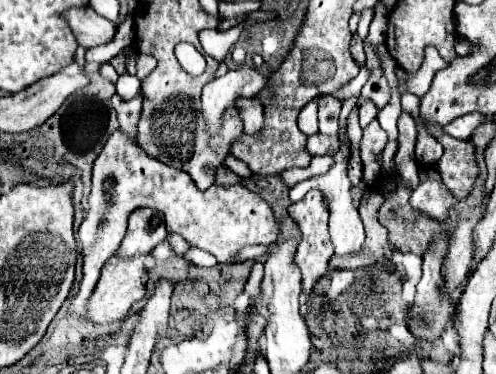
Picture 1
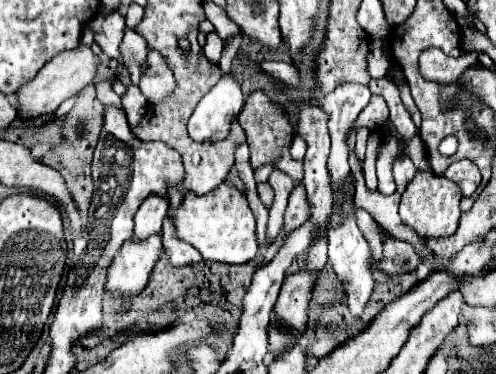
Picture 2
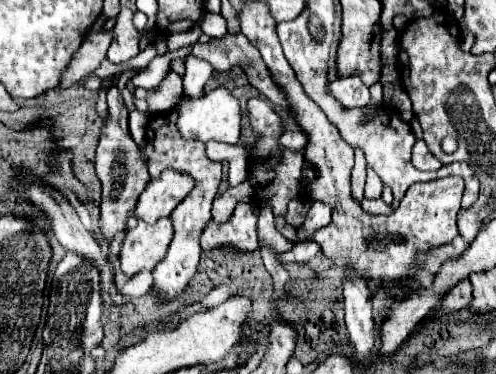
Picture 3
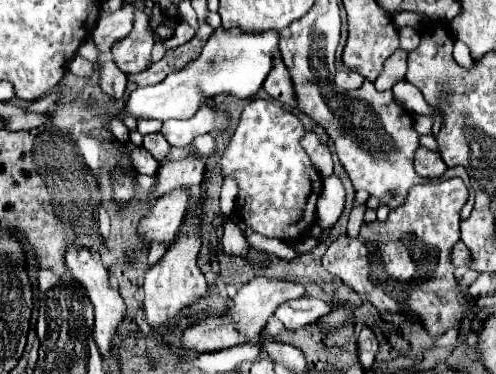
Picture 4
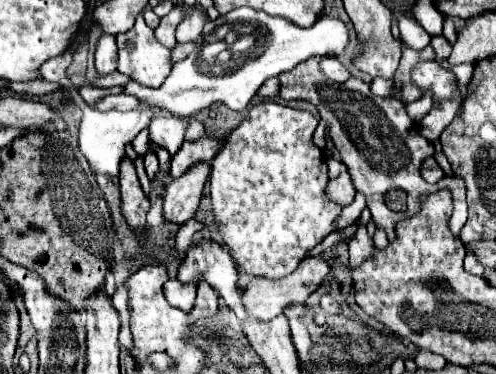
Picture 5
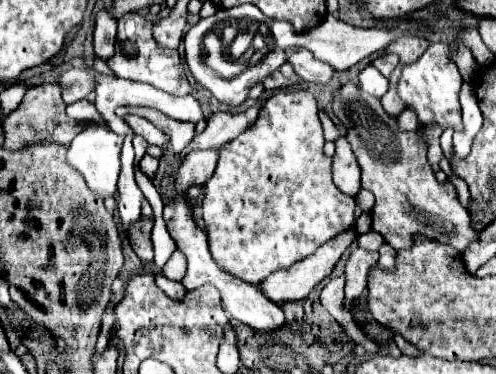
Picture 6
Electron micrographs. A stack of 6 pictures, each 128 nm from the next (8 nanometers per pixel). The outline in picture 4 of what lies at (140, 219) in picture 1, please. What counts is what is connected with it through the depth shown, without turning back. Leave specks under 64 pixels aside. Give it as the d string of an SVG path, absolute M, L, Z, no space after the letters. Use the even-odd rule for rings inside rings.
M188 154L182 160L166 162L158 168L158 186L156 196L164 196L168 190L174 190L178 186L198 186L206 172L206 160L200 154Z

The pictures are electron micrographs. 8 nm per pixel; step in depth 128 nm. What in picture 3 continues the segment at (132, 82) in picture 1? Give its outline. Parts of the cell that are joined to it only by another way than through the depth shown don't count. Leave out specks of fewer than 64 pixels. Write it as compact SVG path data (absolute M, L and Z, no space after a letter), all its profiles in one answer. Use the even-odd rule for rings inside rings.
M132 110L130 112L130 134L134 138L134 142L138 146L144 144L144 138L146 138L146 126L148 126L148 118L144 114L140 114L138 110Z

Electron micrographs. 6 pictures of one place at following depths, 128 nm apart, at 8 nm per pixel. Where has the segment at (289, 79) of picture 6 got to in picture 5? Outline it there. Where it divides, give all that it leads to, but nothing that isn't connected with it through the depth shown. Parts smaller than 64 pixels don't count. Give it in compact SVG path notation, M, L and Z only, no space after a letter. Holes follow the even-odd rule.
M312 58L304 64L298 64L290 72L290 80L280 78L280 96L284 100L310 100L318 106L320 118L328 122L330 126L330 138L334 140L334 146L340 150L342 162L348 166L354 188L366 194L368 210L372 212L372 220L376 228L382 228L388 234L388 240L396 240L396 224L418 214L422 210L422 198L430 196L438 190L448 190L452 194L454 212L448 220L448 228L454 236L460 236L462 226L466 224L466 186L462 178L448 178L444 176L436 184L428 184L420 170L426 158L434 156L435 150L431 142L428 142L418 132L418 126L408 118L404 104L394 100L392 96L382 98L374 96L370 92L368 82L360 78L350 78L344 84L332 82L324 78L318 72L318 60ZM378 130L380 142L378 142ZM392 130L392 132L390 132ZM384 136L384 142L382 142Z

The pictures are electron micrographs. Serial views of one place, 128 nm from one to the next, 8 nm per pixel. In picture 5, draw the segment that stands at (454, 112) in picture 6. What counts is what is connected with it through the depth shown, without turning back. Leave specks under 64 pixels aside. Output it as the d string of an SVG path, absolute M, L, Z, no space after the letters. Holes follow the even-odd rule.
M420 60L412 72L412 82L420 90L432 90L434 104L442 100L450 100L456 92L456 78L450 70L442 68L436 60Z

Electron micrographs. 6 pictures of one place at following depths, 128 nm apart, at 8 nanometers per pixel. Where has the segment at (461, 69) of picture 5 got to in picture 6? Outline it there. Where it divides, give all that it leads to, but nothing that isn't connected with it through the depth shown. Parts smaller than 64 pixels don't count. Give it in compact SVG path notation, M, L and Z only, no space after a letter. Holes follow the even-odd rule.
M448 128L445 131L443 131L440 137L441 148L443 150L445 157L448 160L451 160L453 156L453 143L452 143L453 133L454 133L454 130L452 130L451 128Z

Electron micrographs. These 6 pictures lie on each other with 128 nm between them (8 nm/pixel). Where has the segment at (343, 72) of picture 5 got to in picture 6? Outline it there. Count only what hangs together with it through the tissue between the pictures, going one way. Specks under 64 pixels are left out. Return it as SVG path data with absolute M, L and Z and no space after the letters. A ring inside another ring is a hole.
M288 48L286 54L288 54L288 64L306 82L328 82L334 74L334 70L328 68L328 64L316 60L312 52L304 48Z

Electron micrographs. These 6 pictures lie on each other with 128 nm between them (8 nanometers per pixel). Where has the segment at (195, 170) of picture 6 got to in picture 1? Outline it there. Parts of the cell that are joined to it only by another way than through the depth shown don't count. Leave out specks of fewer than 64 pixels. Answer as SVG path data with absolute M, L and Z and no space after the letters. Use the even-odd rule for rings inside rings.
M114 254L102 268L102 276L96 284L96 292L92 294L92 300L88 304L86 310L86 318L90 318L92 322L100 322L100 324L112 324L112 322L122 322L128 314L128 310L132 308L134 302L142 300L146 294L146 266L144 266L144 256L132 256L132 258L124 258Z

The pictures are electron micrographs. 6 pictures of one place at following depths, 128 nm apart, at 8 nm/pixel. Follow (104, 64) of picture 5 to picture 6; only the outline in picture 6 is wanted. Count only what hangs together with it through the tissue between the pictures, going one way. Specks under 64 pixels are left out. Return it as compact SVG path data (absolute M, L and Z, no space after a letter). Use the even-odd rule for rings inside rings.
M106 8L96 14L96 28L94 28L94 52L102 60L112 56L116 44L116 20L110 16Z

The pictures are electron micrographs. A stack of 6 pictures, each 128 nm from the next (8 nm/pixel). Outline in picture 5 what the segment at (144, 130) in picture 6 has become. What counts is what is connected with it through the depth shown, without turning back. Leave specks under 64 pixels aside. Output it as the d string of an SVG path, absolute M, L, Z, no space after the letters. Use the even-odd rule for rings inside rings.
M154 118L148 124L150 140L174 156L184 142L184 122L176 118Z

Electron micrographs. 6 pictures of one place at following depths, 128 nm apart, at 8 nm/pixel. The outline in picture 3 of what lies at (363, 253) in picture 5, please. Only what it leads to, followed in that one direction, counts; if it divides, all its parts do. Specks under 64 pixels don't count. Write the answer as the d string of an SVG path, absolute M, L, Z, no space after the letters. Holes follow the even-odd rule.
M356 152L356 162L352 168L352 196L356 196L354 200L358 200L358 202L364 198L364 182L366 182L364 156L360 152Z

